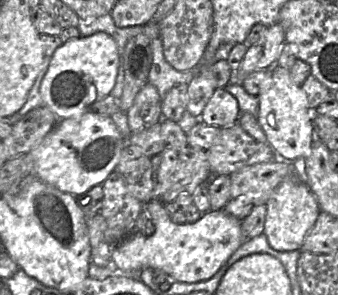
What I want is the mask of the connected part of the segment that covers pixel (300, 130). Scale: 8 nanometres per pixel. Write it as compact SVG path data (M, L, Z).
M274 65L271 87L257 98L259 104L255 117L267 137L268 145L285 161L303 161L312 149L315 112L309 107L304 91L291 79L290 71Z

